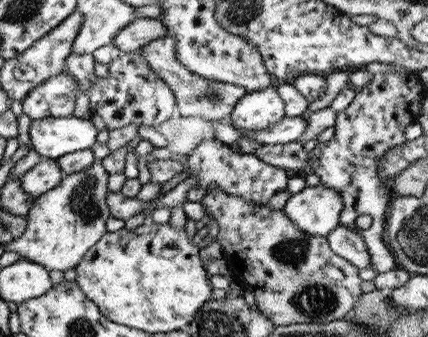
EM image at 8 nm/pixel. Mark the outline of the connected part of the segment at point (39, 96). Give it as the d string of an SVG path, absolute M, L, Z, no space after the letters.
M61 70L27 90L20 101L23 114L31 120L72 116L75 87L73 78Z

